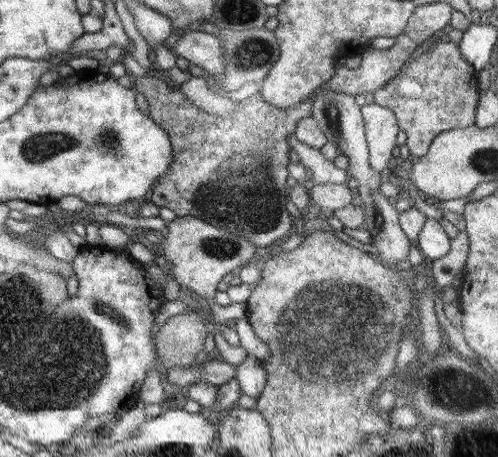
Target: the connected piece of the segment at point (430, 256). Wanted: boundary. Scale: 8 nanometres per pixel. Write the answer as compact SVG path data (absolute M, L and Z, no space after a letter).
M427 218L417 236L416 248L420 254L423 254L426 260L432 262L447 256L448 246L451 245L446 232L440 228L440 224L436 220Z

